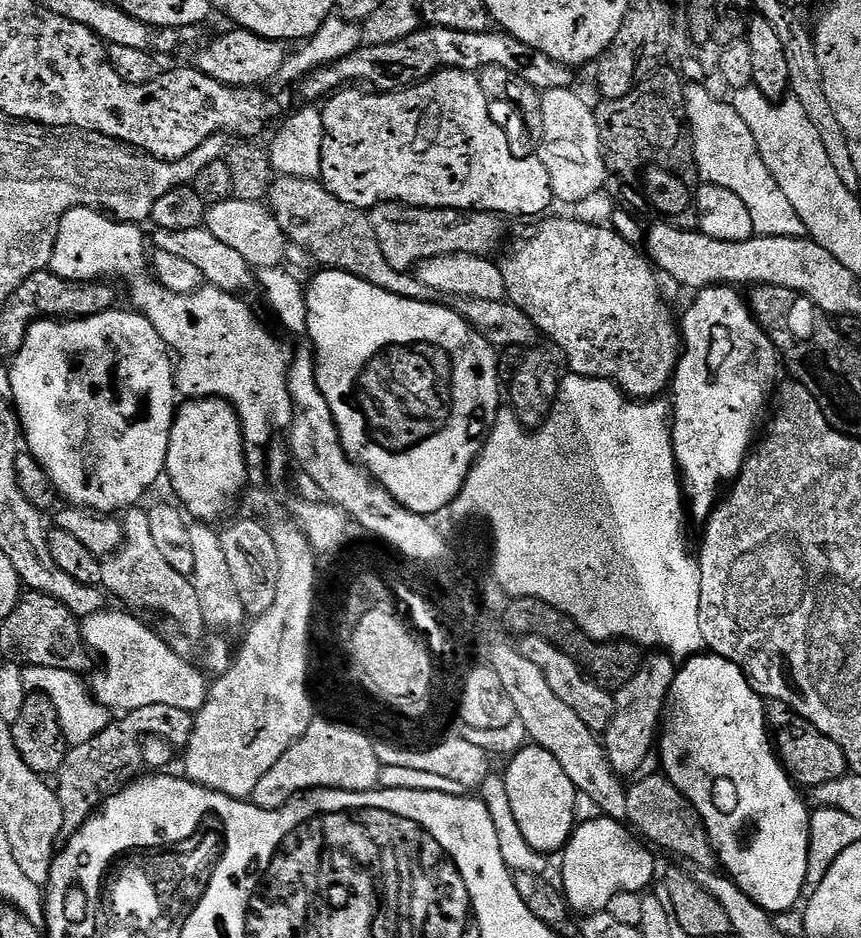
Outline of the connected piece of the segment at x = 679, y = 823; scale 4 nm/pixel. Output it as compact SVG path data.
M659 774L632 784L628 788L626 810L631 827L645 841L653 840L656 844L665 844L666 847L673 848L678 855L693 860L696 866L708 866L713 863L712 844L708 841L708 831L700 821L700 815L693 810L687 798L668 781L667 776Z

